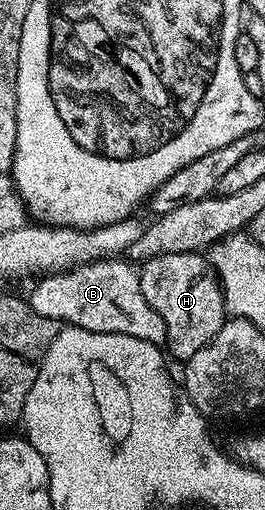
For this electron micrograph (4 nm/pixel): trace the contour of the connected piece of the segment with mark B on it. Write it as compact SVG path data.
M97 259L71 270L43 275L38 280L42 281L28 295L28 303L36 314L71 328L83 328L100 334L128 334L144 342L165 345L164 318L148 306L148 298L144 298L144 290L140 290L138 273L139 269L125 259Z

